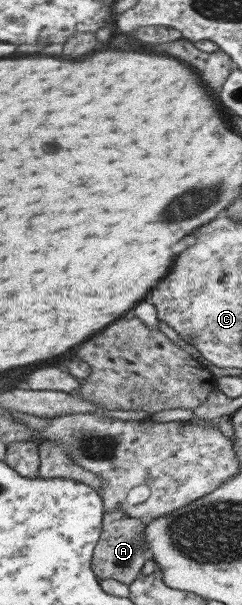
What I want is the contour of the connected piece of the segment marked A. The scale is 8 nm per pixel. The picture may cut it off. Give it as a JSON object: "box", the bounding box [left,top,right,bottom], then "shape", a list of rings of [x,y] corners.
{"box":[90,511,148,585],"shape":[[[122,511],[103,513],[101,534],[92,552],[90,567],[97,580],[114,579],[124,585],[134,582],[140,568],[148,558],[146,539],[144,539],[146,521],[139,517],[126,516]]]}

